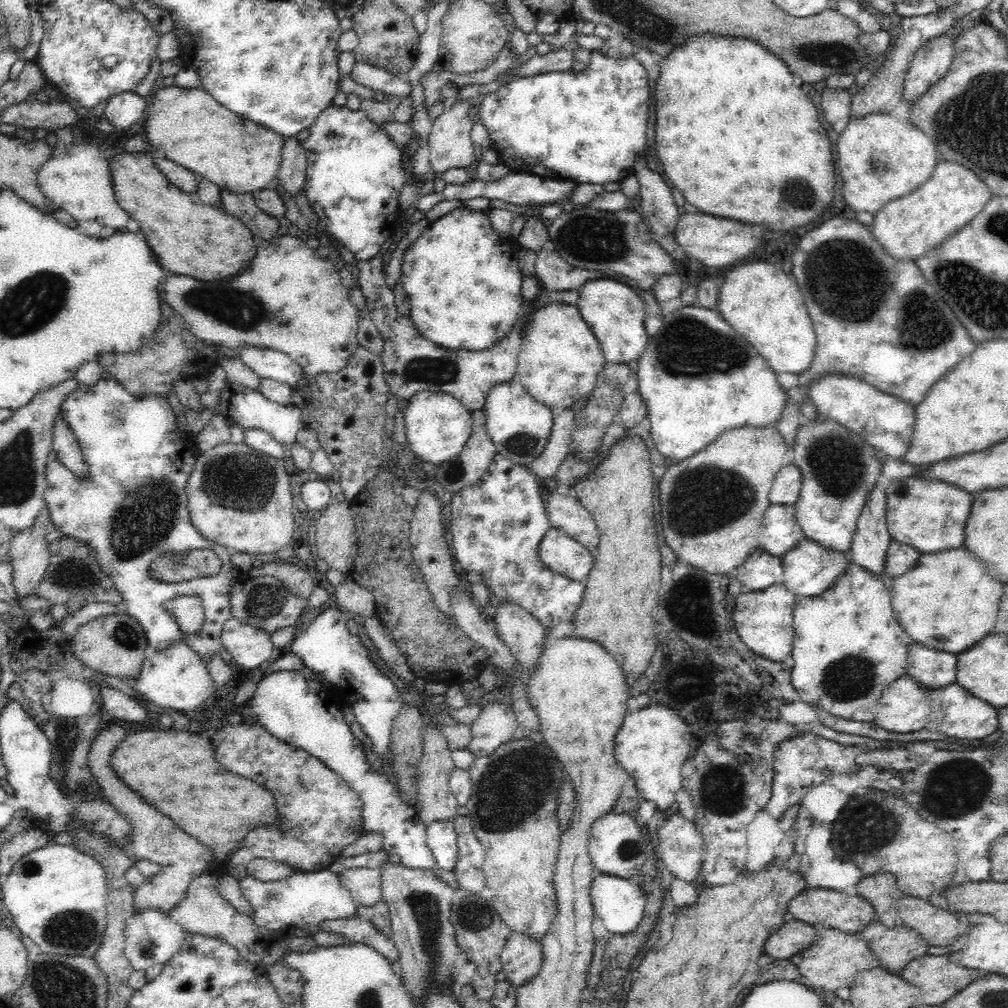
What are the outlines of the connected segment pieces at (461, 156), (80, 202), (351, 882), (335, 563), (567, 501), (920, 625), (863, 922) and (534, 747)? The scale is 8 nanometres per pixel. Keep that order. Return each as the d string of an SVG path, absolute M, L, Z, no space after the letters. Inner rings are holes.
M456 99L452 106L444 108L442 115L433 122L432 131L430 131L427 140L430 152L431 176L441 175L449 168L466 168L479 158L479 149L471 139L471 131L474 124L477 123L476 117L469 116L474 102L477 103L476 100L472 99Z
M84 141L69 148L60 158L52 157L39 170L37 179L42 192L66 210L74 220L90 220L110 228L122 228L128 222L128 214L116 204L112 181L110 180L110 164L104 156L106 150L94 142Z
M349 868L338 878L358 906L371 907L383 898L380 868Z
M333 501L319 513L315 522L318 557L323 558L332 570L348 574L357 553L357 537L350 502Z
M554 488L546 500L546 508L550 525L565 531L593 554L598 552L601 541L598 528L592 515L576 498L562 496Z
M958 548L922 556L912 570L894 580L891 598L894 618L914 642L958 654L992 632L1000 596L1002 584L988 574L984 562L966 548Z
M804 889L797 894L788 906L794 919L812 924L822 924L825 929L838 929L845 933L858 933L865 926L876 922L874 907L858 894L826 889Z
M520 736L502 743L493 754L478 757L468 771L471 776L471 795L465 806L468 808L468 818L472 820L472 831L485 848L485 886L493 892L490 907L510 928L511 933L522 933L542 945L558 908L553 878L562 834L556 813L556 798L566 776L562 764L543 739Z

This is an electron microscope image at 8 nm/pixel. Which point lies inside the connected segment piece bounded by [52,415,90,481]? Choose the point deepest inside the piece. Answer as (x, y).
(66, 446)

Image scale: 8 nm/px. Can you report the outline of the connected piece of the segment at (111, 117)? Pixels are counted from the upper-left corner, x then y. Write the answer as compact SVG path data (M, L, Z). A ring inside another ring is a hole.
M134 91L111 96L102 118L106 118L108 126L116 126L118 130L130 128L139 119L142 119L146 102L147 98Z

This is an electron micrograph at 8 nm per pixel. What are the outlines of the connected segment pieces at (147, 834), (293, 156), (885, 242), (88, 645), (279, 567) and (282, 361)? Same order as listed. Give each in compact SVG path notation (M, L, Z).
M120 726L106 728L106 730L98 732L98 736L90 748L88 766L98 786L106 794L108 802L120 814L126 814L126 818L130 818L130 822L134 824L131 841L123 848L123 851L131 860L146 859L160 866L157 874L145 878L144 882L135 887L132 892L132 914L143 913L148 909L156 909L169 914L187 896L192 881L201 875L208 862L212 862L212 853L210 853L209 847L200 844L198 840L194 840L186 832L182 832L174 822L164 818L156 808L142 802L142 798L138 798L138 794L134 794L130 788L126 788L126 784L122 784L116 778L116 774L110 768L110 754L114 752L114 746L118 746L118 742L122 742L124 738L126 738L126 730Z
M295 136L284 138L280 156L281 164L276 178L294 196L303 190L306 176L307 160L302 142Z
M940 159L934 169L933 175L914 192L905 194L902 198L885 204L873 216L870 234L880 243L886 254L898 262L916 262L924 258L924 254L938 248L955 232L962 230L977 214L980 214L987 202L992 198L990 189L982 183L977 174L966 167L950 161Z
M128 614L98 617L80 626L71 642L73 653L87 667L102 675L124 679L138 678L149 648L143 626Z
M282 560L280 562L267 562L262 566L253 567L249 570L248 577L255 579L263 576L271 576L282 581L290 593L296 597L308 600L313 594L314 581L311 571L306 572L300 567Z
M242 347L238 350L241 361L262 379L288 383L291 387L304 376L303 368L286 353L272 349Z

